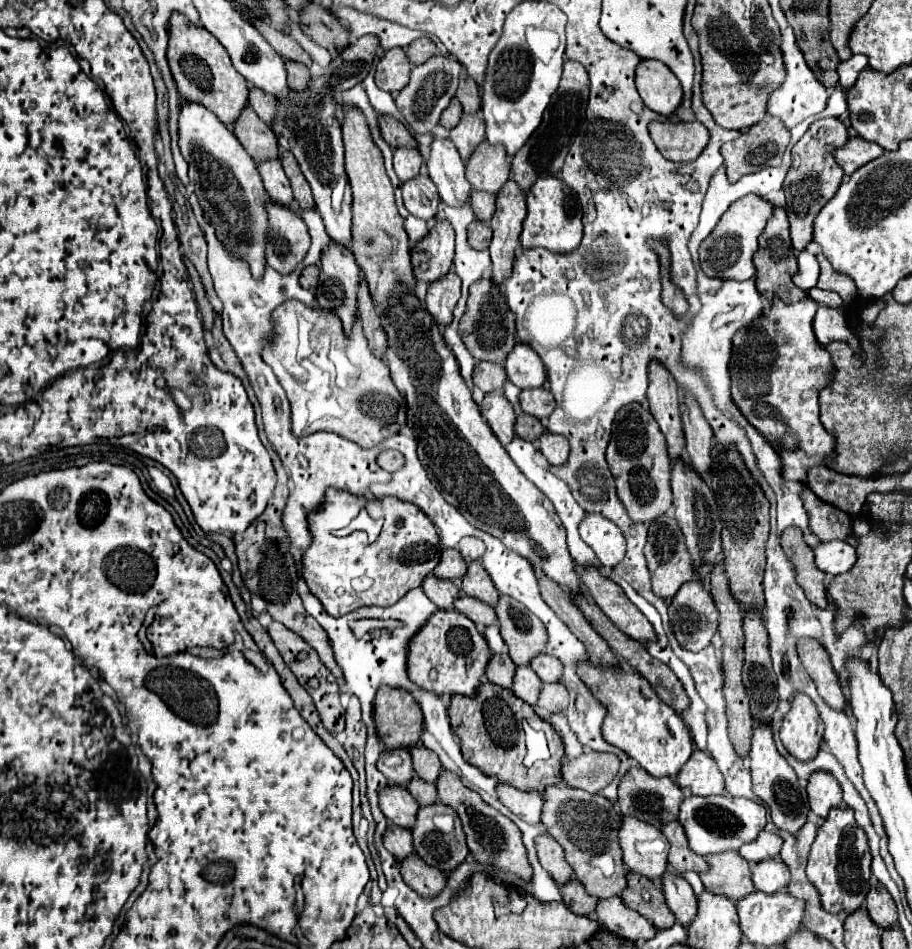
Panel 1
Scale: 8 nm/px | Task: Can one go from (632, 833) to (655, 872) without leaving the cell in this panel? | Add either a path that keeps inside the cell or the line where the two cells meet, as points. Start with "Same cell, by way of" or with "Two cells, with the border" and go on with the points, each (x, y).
Same cell, by way of (630, 850)

